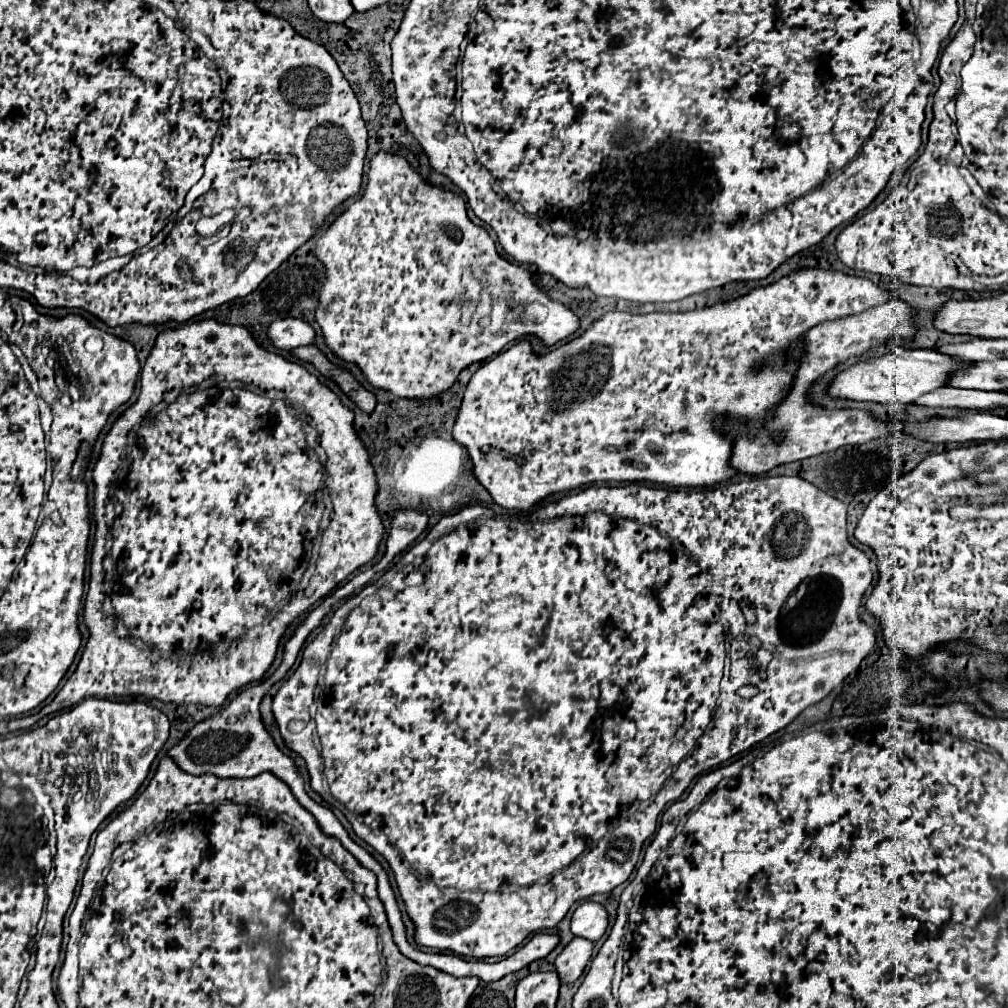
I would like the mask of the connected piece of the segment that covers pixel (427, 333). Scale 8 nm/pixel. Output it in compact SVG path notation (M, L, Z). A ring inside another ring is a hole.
M379 152L373 160L371 160L371 166L369 166L369 182L365 186L365 192L359 200L351 202L347 206L347 210L337 216L337 220L329 226L329 230L323 234L323 238L319 240L317 244L317 258L327 266L327 280L325 284L321 286L321 292L319 292L319 310L315 312L315 318L323 330L323 336L325 336L325 342L327 346L337 354L341 356L343 360L347 362L355 362L363 374L367 376L367 380L375 386L375 388L383 388L383 390L391 390L393 394L401 396L401 398L431 398L447 388L451 388L451 384L457 380L459 372L463 368L467 368L469 364L473 362L481 362L481 360L487 360L495 354L499 354L509 342L521 338L521 336L527 336L527 334L535 334L539 336L547 346L555 344L557 340L563 340L567 338L569 334L573 334L577 328L579 328L579 318L567 310L561 302L555 302L555 300L549 300L533 282L531 282L531 276L529 272L523 268L523 266L517 266L517 264L511 264L507 262L505 258L501 258L495 250L495 244L493 244L493 238L489 236L489 232L483 228L483 226L477 226L469 220L467 216L467 208L465 208L465 202L453 194L453 192L447 192L439 186L433 186L433 184L427 184L409 164L407 160L403 160L401 156L395 156L395 154L387 154L387 152ZM465 268L471 268L475 272L475 278L479 280L481 284L481 298L475 300L475 316L471 318L471 324L463 324L461 316L461 302L457 302L455 298L459 294L463 294L463 286L461 286L461 276L463 276L463 270Z

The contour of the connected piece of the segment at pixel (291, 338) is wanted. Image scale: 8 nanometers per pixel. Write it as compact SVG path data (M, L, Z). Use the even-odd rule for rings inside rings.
M301 318L275 320L269 330L269 340L281 350L293 350L315 342L315 330Z

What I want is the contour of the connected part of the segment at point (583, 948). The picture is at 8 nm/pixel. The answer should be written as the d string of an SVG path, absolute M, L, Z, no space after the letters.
M575 936L555 960L561 982L565 982L565 984L575 982L583 974L591 954L593 954L593 942L587 938Z

